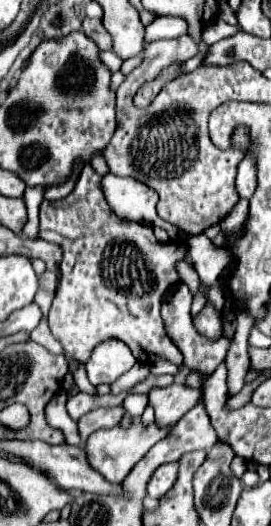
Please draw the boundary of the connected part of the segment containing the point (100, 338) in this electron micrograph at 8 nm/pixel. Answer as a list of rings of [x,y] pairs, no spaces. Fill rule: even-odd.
[[[85,166],[85,168],[83,168],[83,172],[81,172],[81,176],[79,176],[79,180],[77,180],[77,184],[75,184],[75,190],[71,192],[71,196],[69,196],[67,200],[63,200],[63,202],[47,202],[47,200],[43,200],[43,204],[41,204],[39,238],[41,238],[41,240],[47,240],[47,242],[55,242],[55,244],[59,244],[59,246],[63,248],[61,282],[59,282],[59,288],[57,288],[57,294],[55,294],[55,298],[53,298],[53,304],[51,304],[51,308],[49,308],[49,316],[47,316],[47,318],[49,318],[49,328],[51,328],[51,332],[53,332],[53,336],[63,344],[65,354],[69,354],[69,356],[73,356],[73,358],[77,358],[77,360],[89,360],[93,348],[99,346],[101,342],[105,342],[105,340],[121,340],[121,342],[125,342],[125,344],[131,348],[131,352],[133,352],[133,356],[137,358],[139,364],[151,366],[151,364],[157,362],[157,360],[169,360],[169,362],[173,362],[173,364],[177,364],[177,366],[181,364],[183,354],[181,354],[181,350],[175,346],[175,342],[167,336],[167,330],[165,330],[165,324],[163,324],[163,318],[161,318],[161,302],[163,302],[163,298],[167,296],[167,292],[169,292],[171,288],[175,288],[177,284],[183,282],[181,276],[177,274],[177,262],[185,260],[185,254],[187,254],[187,248],[185,248],[183,244],[163,244],[163,242],[159,242],[159,240],[155,238],[151,226],[117,218],[117,214],[113,214],[113,210],[109,208],[109,204],[107,204],[107,200],[105,200],[105,196],[103,196],[103,190],[101,190],[101,176],[99,176],[91,166]],[[109,244],[119,244],[119,252],[107,252],[107,256],[105,256],[105,248],[107,248]]]

